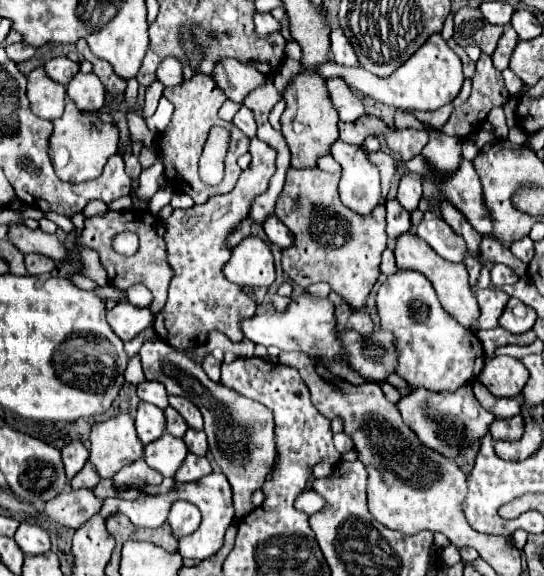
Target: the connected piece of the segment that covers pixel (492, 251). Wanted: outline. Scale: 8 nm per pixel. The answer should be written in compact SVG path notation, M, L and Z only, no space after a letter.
M487 236L487 238L481 240L479 250L481 250L483 260L487 260L489 264L505 264L505 266L513 268L513 270L519 274L519 278L523 278L523 276L527 274L527 266L525 266L521 260L517 260L517 258L511 254L511 250L509 250L505 244L501 244L499 240Z

